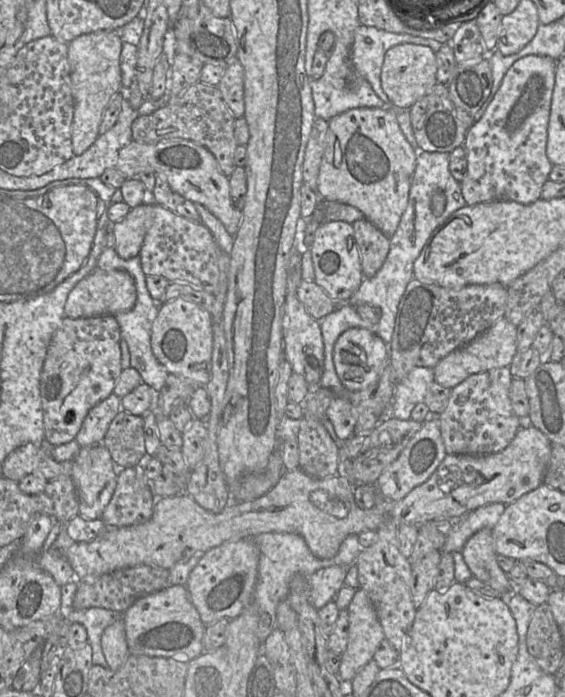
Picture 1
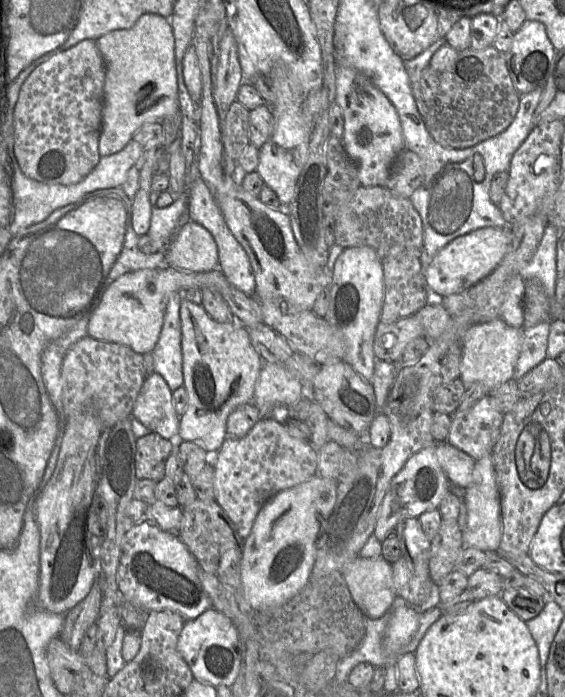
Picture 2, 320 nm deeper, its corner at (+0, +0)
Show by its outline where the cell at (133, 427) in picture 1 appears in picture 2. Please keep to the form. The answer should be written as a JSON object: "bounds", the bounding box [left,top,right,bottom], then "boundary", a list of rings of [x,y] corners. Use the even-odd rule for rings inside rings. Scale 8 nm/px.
{"bounds":[135,433,173,483],"boundary":[[[156,433],[139,437],[136,442],[135,474],[137,480],[159,483],[165,478],[166,462],[173,449],[168,439]]]}

